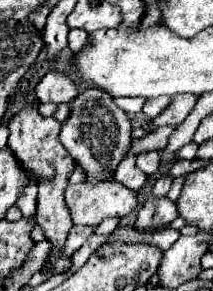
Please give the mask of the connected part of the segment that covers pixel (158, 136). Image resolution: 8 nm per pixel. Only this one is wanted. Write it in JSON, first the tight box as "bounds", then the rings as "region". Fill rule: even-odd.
{"bounds":[128,126,175,155],"region":[[[170,126],[158,128],[142,139],[133,139],[128,155],[138,155],[145,151],[159,151],[167,146],[168,139],[175,129]]]}

